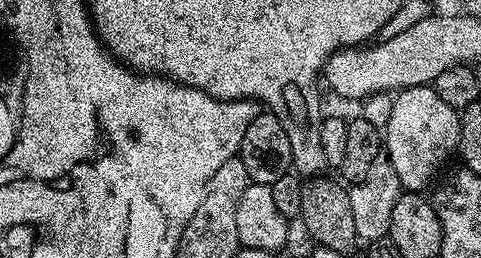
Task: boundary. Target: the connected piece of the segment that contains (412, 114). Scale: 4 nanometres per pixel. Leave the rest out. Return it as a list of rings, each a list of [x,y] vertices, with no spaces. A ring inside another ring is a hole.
[[[432,86],[407,87],[398,92],[393,101],[391,120],[383,131],[383,147],[399,176],[402,190],[409,193],[419,193],[438,173],[449,155],[453,155],[457,148],[459,137],[460,114],[449,105],[435,91]]]

